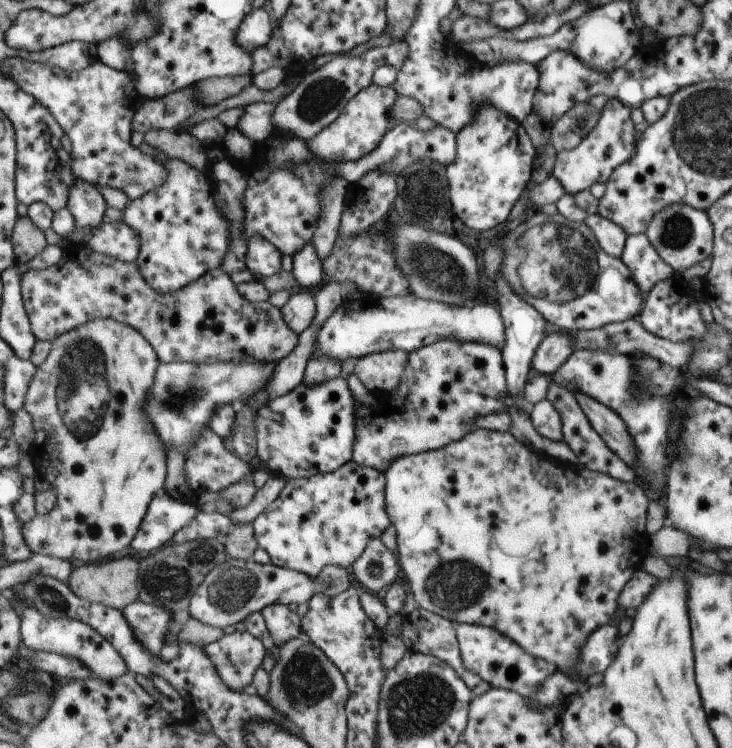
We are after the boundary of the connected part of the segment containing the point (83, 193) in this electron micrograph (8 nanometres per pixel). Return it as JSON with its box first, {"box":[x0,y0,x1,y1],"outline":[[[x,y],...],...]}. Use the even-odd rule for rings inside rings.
{"box":[69,179,108,230],"outline":[[[83,179],[74,184],[69,207],[75,213],[80,229],[90,230],[107,222],[108,205],[100,186]]]}

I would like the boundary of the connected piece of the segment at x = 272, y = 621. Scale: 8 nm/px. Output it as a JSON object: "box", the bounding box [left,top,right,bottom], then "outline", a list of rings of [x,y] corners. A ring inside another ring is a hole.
{"box":[263,604,304,648],"outline":[[[274,604],[268,606],[263,612],[266,622],[271,630],[272,645],[280,648],[300,636],[304,636],[303,618],[298,616],[290,606]]]}

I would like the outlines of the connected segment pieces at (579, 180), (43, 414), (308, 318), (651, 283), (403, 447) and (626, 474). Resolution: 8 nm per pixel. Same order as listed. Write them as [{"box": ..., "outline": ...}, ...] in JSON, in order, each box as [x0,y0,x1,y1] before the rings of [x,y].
[{"box":[552,99,634,193],"outline":[[[607,99],[600,118],[592,132],[576,148],[556,153],[552,176],[556,177],[566,193],[582,192],[594,182],[606,182],[619,167],[634,156],[634,122],[630,120],[630,107],[620,99]]]},{"box":[23,319,168,564],"outline":[[[114,319],[92,320],[86,326],[80,326],[80,328],[72,330],[72,332],[68,332],[68,334],[60,336],[53,344],[54,350],[52,350],[50,358],[38,367],[38,374],[36,374],[36,378],[32,381],[28,391],[25,409],[30,412],[36,426],[37,437],[33,444],[32,456],[35,458],[38,473],[40,477],[46,476],[46,480],[50,481],[59,493],[59,503],[50,514],[39,514],[32,522],[25,524],[23,531],[26,542],[28,542],[33,552],[38,555],[60,557],[77,564],[94,564],[94,562],[122,556],[132,551],[133,543],[136,540],[136,536],[138,536],[138,532],[140,532],[140,528],[143,527],[144,520],[147,519],[152,502],[156,500],[156,496],[167,488],[168,452],[166,452],[166,446],[164,446],[162,436],[158,434],[156,426],[146,416],[148,394],[156,386],[156,372],[162,366],[163,361],[160,358],[160,354],[156,352],[155,346],[152,346],[151,341],[144,336],[143,332]]]},{"box":[283,289,319,335],"outline":[[[307,289],[293,293],[283,312],[288,324],[301,335],[318,319],[319,303],[316,293]]]},{"box":[621,234,676,301],"outline":[[[645,234],[628,235],[621,260],[634,273],[645,301],[658,282],[676,274]]]},{"box":[354,340,507,472],"outline":[[[440,340],[419,348],[418,351],[412,351],[396,390],[372,394],[372,404],[357,402],[354,452],[356,464],[386,472],[400,456],[438,450],[448,443],[464,439],[475,429],[476,418],[504,410],[507,378],[504,378],[506,365],[502,362],[502,355],[491,344],[454,340]]]},{"box":[545,381,637,482],"outline":[[[551,381],[545,399],[551,401],[555,408],[559,410],[559,414],[563,418],[563,441],[568,444],[570,450],[577,456],[579,466],[586,467],[591,471],[608,474],[608,476],[612,476],[612,478],[620,480],[620,482],[637,482],[635,471],[630,466],[626,466],[626,463],[622,462],[622,459],[602,440],[600,434],[592,428],[588,416],[584,414],[584,410],[576,402],[576,398],[574,398],[570,390],[566,390],[564,386]]]}]

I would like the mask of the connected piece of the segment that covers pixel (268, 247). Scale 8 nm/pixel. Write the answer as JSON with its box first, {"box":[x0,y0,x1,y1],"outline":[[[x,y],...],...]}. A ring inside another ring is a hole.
{"box":[248,236,284,276],"outline":[[[256,236],[249,242],[248,269],[253,274],[274,276],[283,270],[284,252],[264,236]]]}

